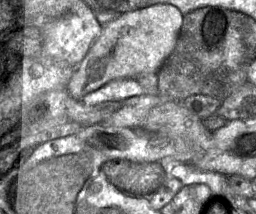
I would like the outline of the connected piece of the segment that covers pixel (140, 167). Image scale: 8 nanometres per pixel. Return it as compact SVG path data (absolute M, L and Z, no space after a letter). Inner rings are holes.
M127 159L108 160L102 164L107 180L120 190L149 197L170 176L165 162L134 162Z

